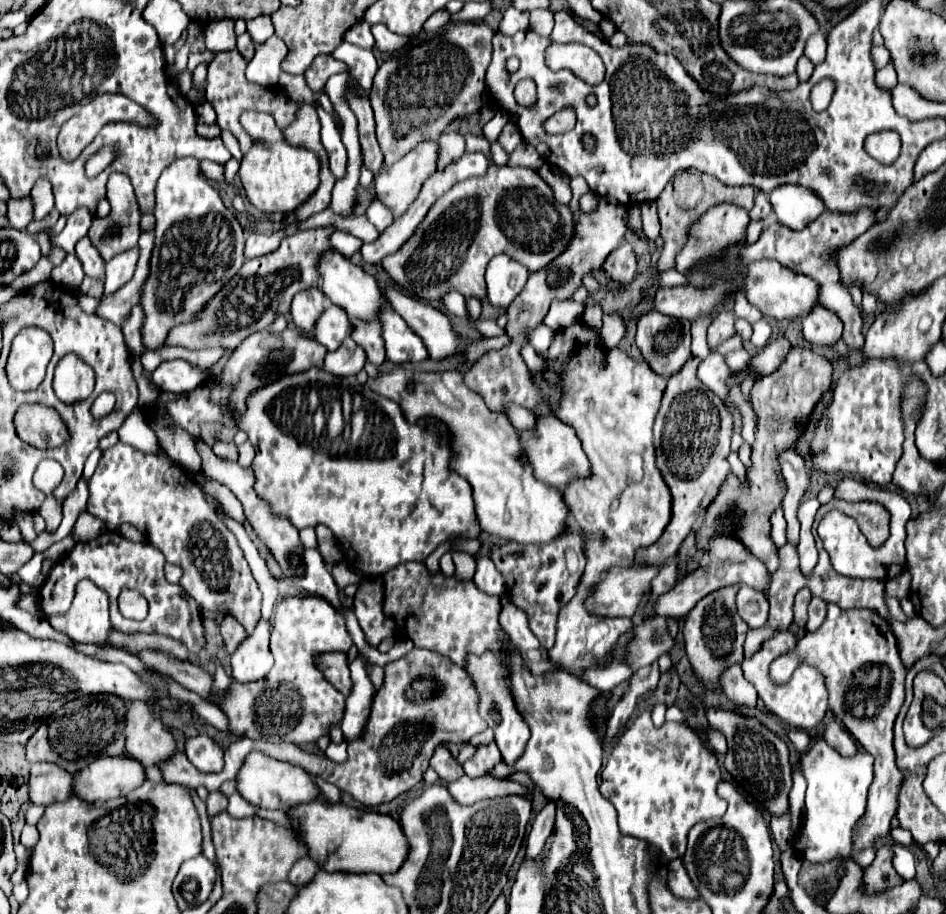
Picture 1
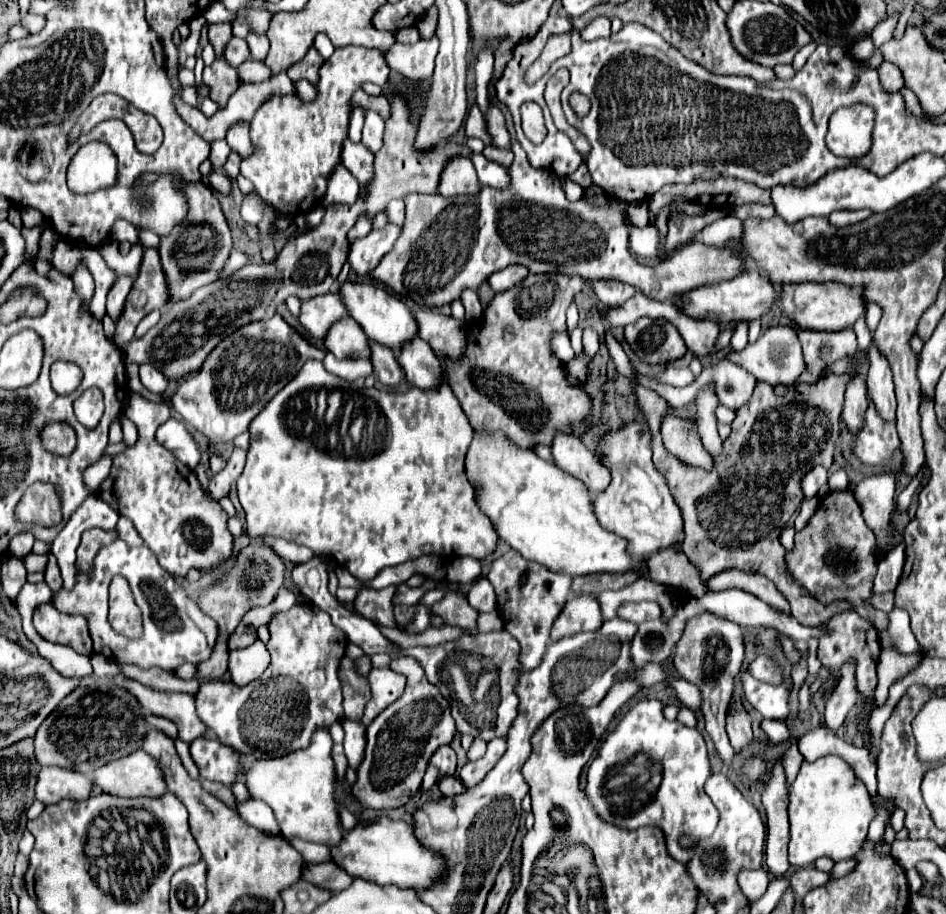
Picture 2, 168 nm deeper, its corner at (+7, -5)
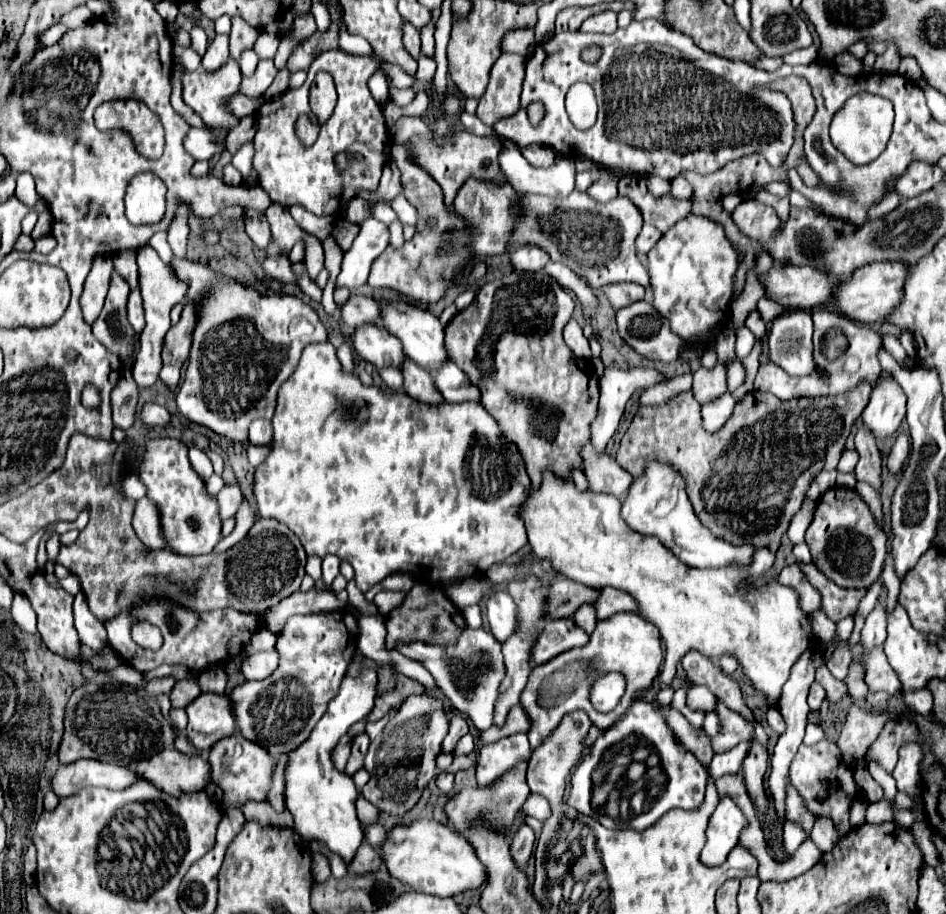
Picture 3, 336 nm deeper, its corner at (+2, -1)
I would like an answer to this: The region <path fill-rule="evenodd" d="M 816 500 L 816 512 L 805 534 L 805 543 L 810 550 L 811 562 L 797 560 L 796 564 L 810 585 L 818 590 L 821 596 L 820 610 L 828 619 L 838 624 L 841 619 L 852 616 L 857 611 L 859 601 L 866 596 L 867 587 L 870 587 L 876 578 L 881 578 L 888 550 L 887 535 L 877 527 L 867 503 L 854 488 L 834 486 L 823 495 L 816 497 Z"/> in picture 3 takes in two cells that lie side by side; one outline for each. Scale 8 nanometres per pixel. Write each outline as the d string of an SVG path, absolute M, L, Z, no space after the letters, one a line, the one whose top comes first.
M834 486L816 500L816 512L805 534L811 563L842 588L870 587L876 578L881 578L888 550L887 535L877 527L867 503L854 488Z
M797 560L796 564L810 585L818 590L821 596L820 610L828 619L838 624L841 619L852 616L857 611L859 601L866 596L867 588L842 588L829 581L813 563Z

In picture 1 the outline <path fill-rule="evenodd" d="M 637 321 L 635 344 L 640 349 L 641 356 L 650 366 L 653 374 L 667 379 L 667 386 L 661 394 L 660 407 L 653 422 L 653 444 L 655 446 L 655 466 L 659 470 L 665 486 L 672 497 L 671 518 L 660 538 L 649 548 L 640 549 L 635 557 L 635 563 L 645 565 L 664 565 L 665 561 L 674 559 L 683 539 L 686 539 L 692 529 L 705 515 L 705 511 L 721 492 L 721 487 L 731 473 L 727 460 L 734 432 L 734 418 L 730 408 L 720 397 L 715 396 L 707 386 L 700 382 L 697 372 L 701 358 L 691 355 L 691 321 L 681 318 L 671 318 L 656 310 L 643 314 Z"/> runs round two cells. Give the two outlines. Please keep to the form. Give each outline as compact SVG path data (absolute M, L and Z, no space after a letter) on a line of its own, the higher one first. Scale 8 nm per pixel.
M650 310L636 321L635 344L653 374L666 379L678 374L691 357L691 321L671 318L656 310Z
M691 355L684 368L672 378L667 379L667 386L664 393L661 394L660 407L653 422L653 444L656 469L659 470L672 497L671 518L660 538L649 548L639 550L635 557L635 563L664 565L665 561L674 559L683 539L686 539L692 529L700 524L705 511L715 501L727 476L731 473L731 466L727 458L731 450L734 418L724 401L700 382L697 375L700 364L701 358Z

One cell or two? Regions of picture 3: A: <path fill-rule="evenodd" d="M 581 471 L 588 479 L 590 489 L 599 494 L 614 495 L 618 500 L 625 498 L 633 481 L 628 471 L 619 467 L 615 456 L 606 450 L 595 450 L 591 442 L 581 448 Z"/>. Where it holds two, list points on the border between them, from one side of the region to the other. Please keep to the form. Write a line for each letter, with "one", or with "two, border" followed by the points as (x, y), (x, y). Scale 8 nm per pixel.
A: one

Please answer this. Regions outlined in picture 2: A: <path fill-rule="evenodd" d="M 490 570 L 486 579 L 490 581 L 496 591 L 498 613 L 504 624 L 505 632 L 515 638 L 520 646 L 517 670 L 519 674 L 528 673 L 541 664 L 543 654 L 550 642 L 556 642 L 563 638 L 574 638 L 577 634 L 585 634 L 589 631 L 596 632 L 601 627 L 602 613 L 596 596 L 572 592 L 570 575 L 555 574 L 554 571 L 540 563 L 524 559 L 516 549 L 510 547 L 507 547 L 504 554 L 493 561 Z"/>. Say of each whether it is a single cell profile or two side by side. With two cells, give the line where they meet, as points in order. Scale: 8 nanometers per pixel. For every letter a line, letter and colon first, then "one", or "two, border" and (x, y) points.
A: two, border (572, 592), (567, 597), (550, 627), (550, 641)

